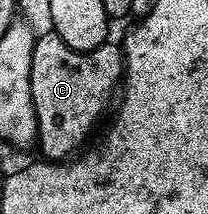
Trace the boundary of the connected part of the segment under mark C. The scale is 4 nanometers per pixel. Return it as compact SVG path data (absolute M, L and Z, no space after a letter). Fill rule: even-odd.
M57 34L41 35L35 40L29 86L33 109L36 110L37 148L44 160L70 160L80 150L78 147L94 133L99 118L106 113L111 103L111 94L114 91L116 94L120 86L122 62L91 63L91 59L90 54L65 45L65 41L61 41Z

